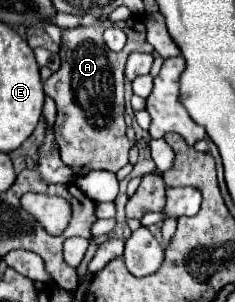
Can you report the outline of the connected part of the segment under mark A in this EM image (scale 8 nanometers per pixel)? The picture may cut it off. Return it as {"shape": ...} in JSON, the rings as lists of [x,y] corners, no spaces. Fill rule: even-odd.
{"shape":[[[136,16],[116,24],[110,20],[96,20],[62,32],[62,66],[46,80],[44,92],[52,96],[58,108],[54,134],[60,146],[62,162],[70,166],[76,176],[86,176],[92,170],[118,172],[128,164],[128,150],[132,148],[132,142],[126,138],[124,124],[124,64],[130,52],[154,52],[154,48],[146,42],[144,24]],[[108,26],[116,26],[128,34],[128,42],[122,52],[110,52],[106,48],[102,32]]]}

